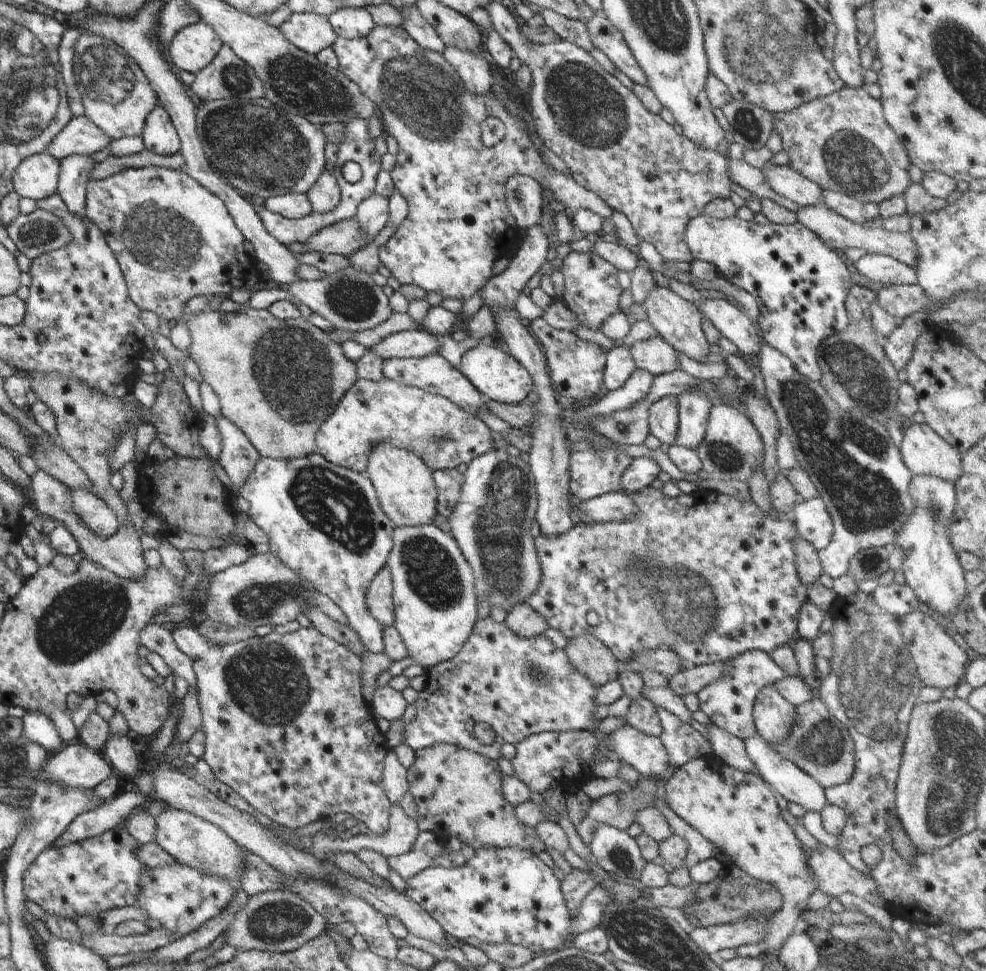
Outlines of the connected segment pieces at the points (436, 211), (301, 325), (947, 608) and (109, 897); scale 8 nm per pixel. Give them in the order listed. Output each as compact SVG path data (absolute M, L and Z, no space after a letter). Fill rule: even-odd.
M293 13L288 21L283 23L279 29L288 42L291 42L300 50L306 51L311 55L316 56L321 50L332 47L339 60L339 69L352 80L352 82L355 82L360 87L360 90L375 104L376 111L384 126L385 136L392 136L398 143L399 153L395 156L396 164L394 165L392 172L389 173L394 181L395 189L398 189L398 192L400 192L407 202L409 213L402 221L402 224L396 229L395 233L386 242L384 247L380 248L379 259L387 268L389 274L394 276L402 285L416 284L416 286L420 286L420 288L426 290L426 292L436 292L436 294L440 294L442 300L445 298L452 298L452 300L465 301L476 295L484 284L488 282L488 279L494 275L493 264L495 260L508 256L508 252L512 252L514 246L519 242L519 226L515 221L515 218L511 215L505 199L505 186L507 180L516 175L524 175L525 177L533 178L536 182L539 182L542 185L542 188L550 190L553 197L566 206L568 212L586 209L590 212L599 214L604 219L612 216L614 210L611 209L602 198L591 193L589 190L586 190L583 186L580 186L574 178L570 176L570 173L558 171L551 165L544 163L542 154L537 147L537 140L527 129L528 123L525 123L520 117L515 117L515 114L511 113L511 110L507 109L507 106L503 105L503 102L498 97L495 97L492 90L488 91L486 94L471 93L467 89L465 82L460 78L460 75L455 71L455 68L446 58L444 58L442 53L422 48L406 30L404 30L402 25L400 27L376 25L370 31L370 34L367 34L365 37L343 39L342 37L338 37L334 32L327 17L314 13ZM486 120L492 122L496 133L496 142L494 142L492 146L486 146L486 144L484 144L484 138L482 138L482 134L484 134L484 132L482 132L482 124L484 124Z
M241 309L236 313L220 313L208 310L196 314L186 313L186 322L192 337L192 344L188 350L189 357L200 367L204 380L214 389L218 395L221 404L221 414L226 417L233 425L236 425L254 445L254 448L262 457L278 459L301 459L302 457L317 452L315 436L320 426L336 410L340 399L345 392L352 386L352 383L358 379L356 376L355 364L349 361L342 352L341 346L332 342L330 337L322 329L312 325L303 316L299 319L286 319L285 321L277 319L270 311L266 309Z
M914 475L909 490L917 508L896 535L893 546L903 550L902 572L918 600L941 616L952 617L969 595L964 569L950 544L948 524L956 508L955 483L932 475Z
M124 825L65 847L50 846L26 869L23 891L28 900L38 904L46 913L56 914L73 922L78 917L94 917L100 920L100 913L105 910L137 904L141 893L141 876L149 870L137 857L138 847L139 842L131 837Z

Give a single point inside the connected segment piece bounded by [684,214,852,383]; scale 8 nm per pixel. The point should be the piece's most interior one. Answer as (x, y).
(801, 285)

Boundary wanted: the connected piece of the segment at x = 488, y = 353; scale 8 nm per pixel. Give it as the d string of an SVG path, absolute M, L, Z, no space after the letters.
M483 341L463 354L459 371L483 394L484 397L507 405L517 405L533 390L530 373L506 351Z

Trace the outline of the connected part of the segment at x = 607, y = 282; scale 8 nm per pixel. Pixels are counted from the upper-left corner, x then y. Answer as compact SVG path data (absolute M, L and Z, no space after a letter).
M572 250L563 259L561 272L564 276L564 289L560 300L575 314L584 328L590 328L594 332L601 330L606 318L620 312L618 299L623 289L618 283L619 270L601 256L592 251L581 253Z

